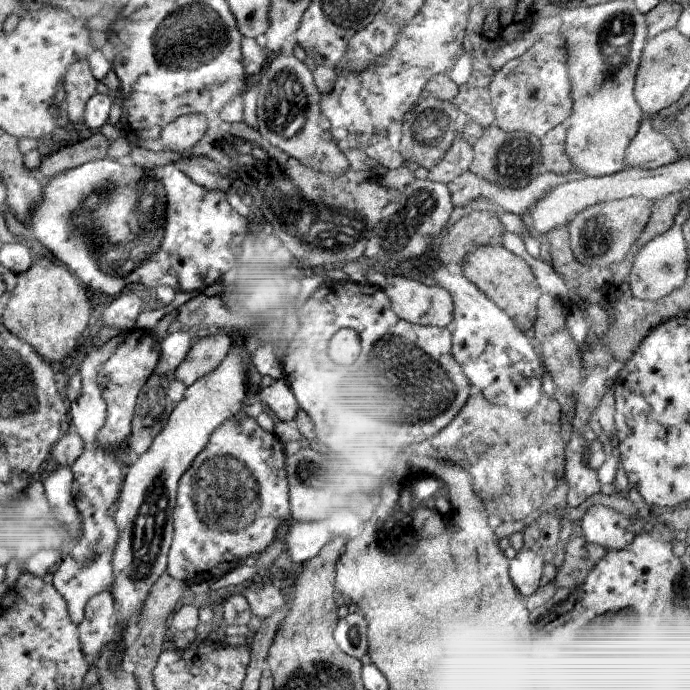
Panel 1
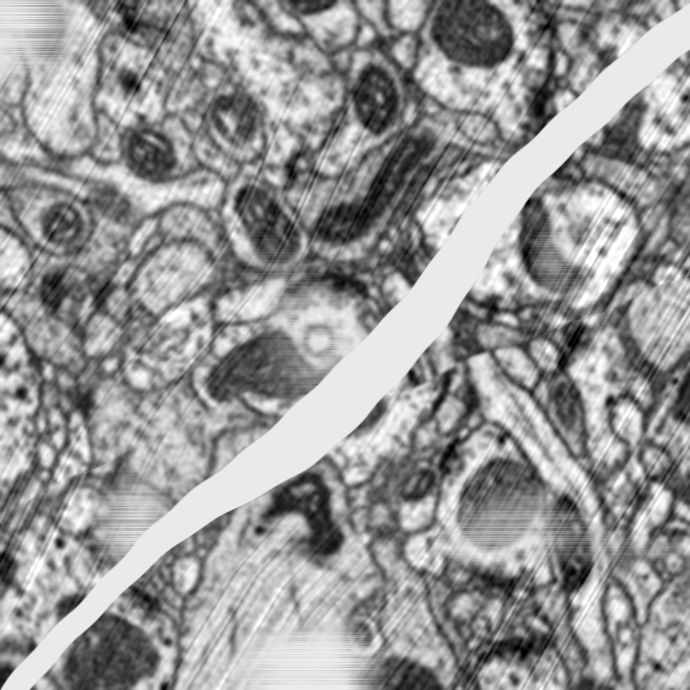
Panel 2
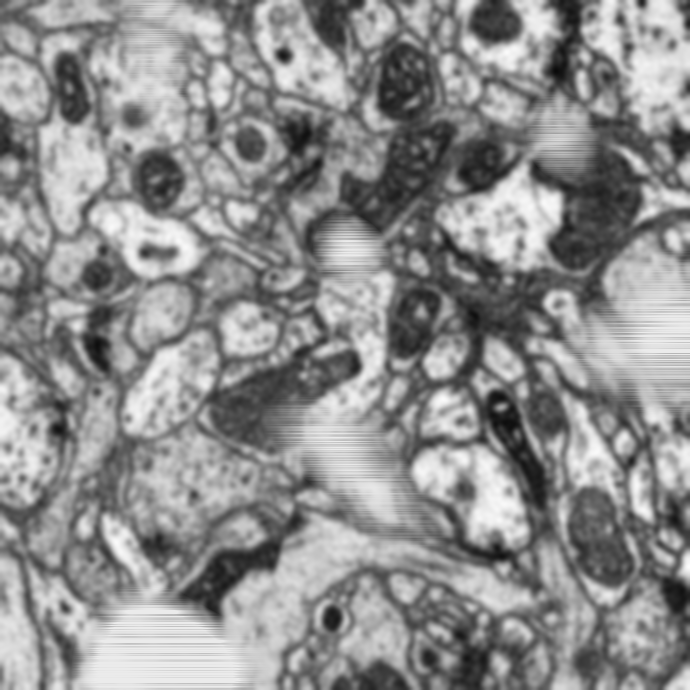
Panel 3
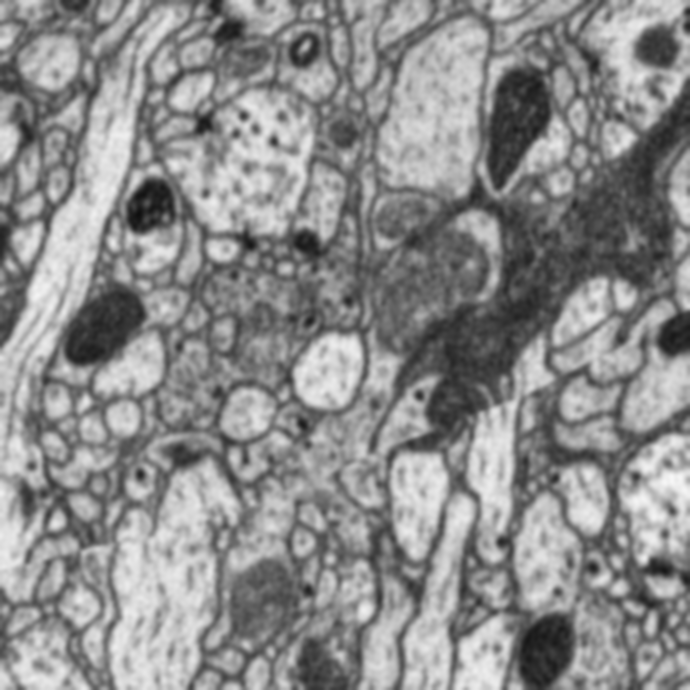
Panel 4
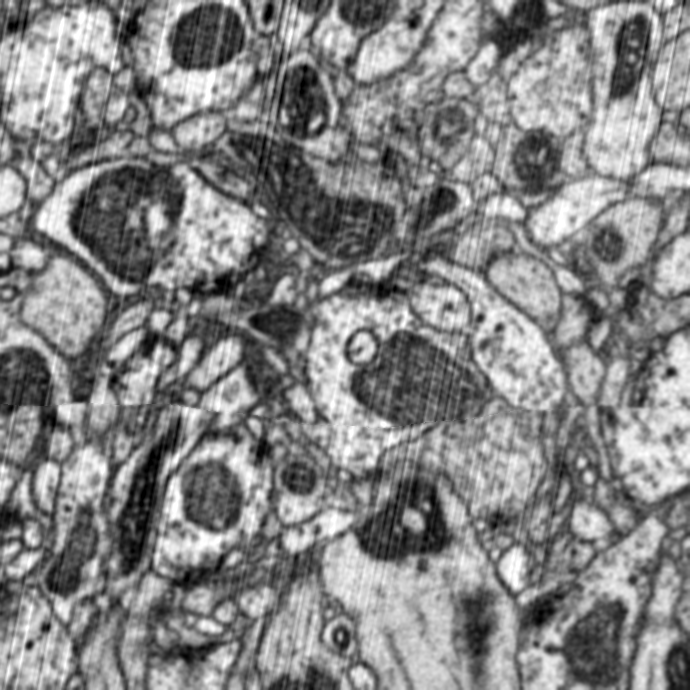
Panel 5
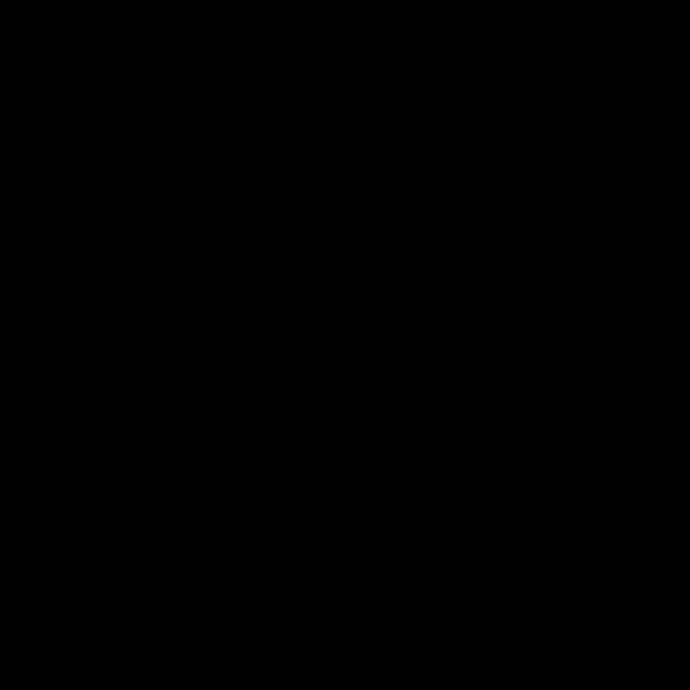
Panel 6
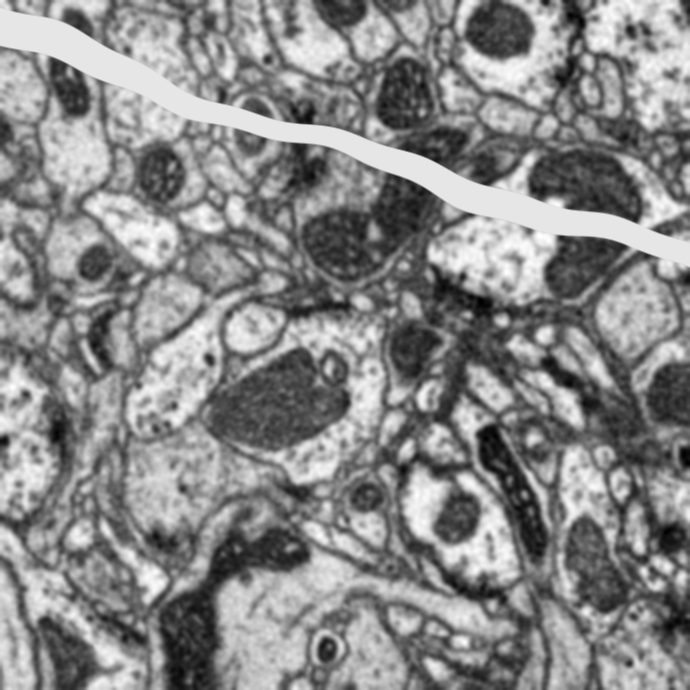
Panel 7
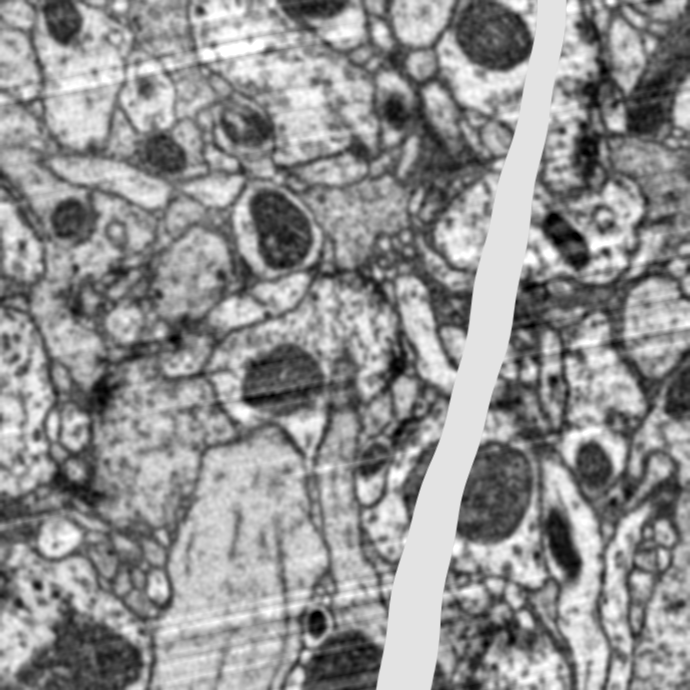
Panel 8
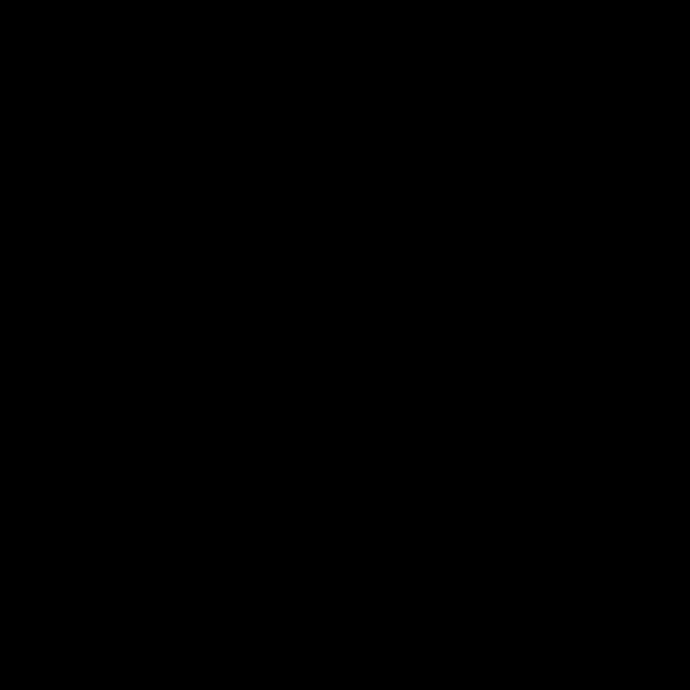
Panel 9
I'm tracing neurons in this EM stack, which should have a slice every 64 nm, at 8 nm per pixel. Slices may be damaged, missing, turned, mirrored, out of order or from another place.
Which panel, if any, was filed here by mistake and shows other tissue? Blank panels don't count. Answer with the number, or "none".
4

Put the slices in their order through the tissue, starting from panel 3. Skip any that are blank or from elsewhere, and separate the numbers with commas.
3, 7, 5, 1, 2, 8

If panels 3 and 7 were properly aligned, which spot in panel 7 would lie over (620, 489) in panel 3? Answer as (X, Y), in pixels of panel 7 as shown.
(613, 519)

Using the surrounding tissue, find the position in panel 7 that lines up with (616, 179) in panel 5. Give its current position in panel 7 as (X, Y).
(85, 191)

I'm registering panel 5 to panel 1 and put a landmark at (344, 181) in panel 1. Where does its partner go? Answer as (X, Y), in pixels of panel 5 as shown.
(360, 181)

